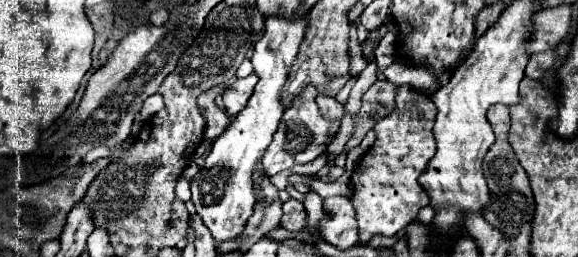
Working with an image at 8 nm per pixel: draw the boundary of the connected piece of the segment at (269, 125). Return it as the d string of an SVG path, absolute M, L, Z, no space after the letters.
M269 17L265 21L265 33L255 43L253 57L251 57L255 75L259 75L259 83L255 85L255 91L249 99L247 107L239 115L235 115L233 123L213 141L211 151L205 157L205 169L219 167L219 169L229 171L225 191L223 191L223 195L207 195L207 191L201 189L201 185L197 183L197 177L191 181L191 191L193 191L191 201L197 209L197 213L201 215L203 223L211 229L211 235L215 241L227 241L227 239L237 237L253 213L253 205L257 201L255 193L253 193L253 171L255 171L255 165L261 161L265 149L269 147L271 137L281 121L281 115L283 115L281 87L285 85L287 73L297 57L305 27L307 27L305 17L297 19L297 21Z

